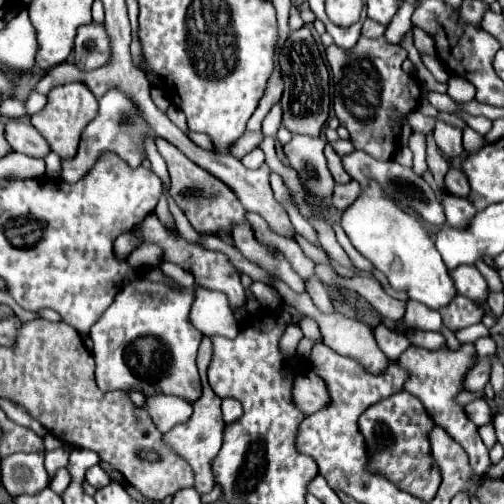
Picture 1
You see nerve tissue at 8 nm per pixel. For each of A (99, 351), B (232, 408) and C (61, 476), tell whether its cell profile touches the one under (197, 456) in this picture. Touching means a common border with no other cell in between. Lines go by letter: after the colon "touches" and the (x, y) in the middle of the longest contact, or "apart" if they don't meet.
A: touches (197, 370)
B: touches (221, 413)
C: apart

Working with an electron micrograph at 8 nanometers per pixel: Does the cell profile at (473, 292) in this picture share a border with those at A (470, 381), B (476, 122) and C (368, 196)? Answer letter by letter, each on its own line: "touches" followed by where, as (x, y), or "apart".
A: apart
B: apart
C: touches (453, 282)

